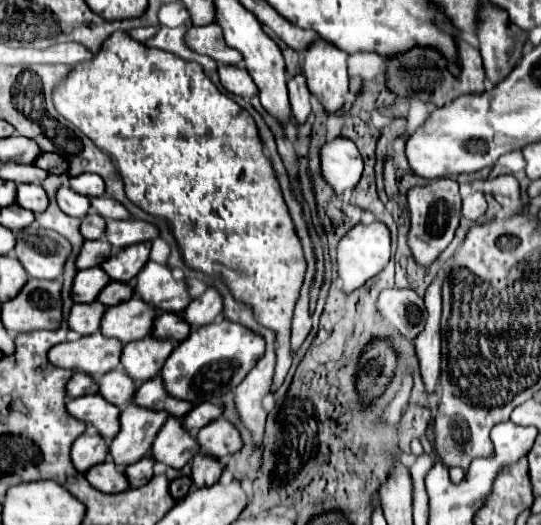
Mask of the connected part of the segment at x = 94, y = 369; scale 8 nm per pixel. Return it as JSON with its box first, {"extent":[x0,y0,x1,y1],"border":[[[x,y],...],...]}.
{"extent":[49,333,123,377],"border":[[[101,333],[81,337],[73,343],[59,343],[49,349],[49,363],[55,367],[69,369],[73,373],[87,373],[91,377],[101,377],[107,371],[119,367],[123,343],[117,339],[107,339]]]}

